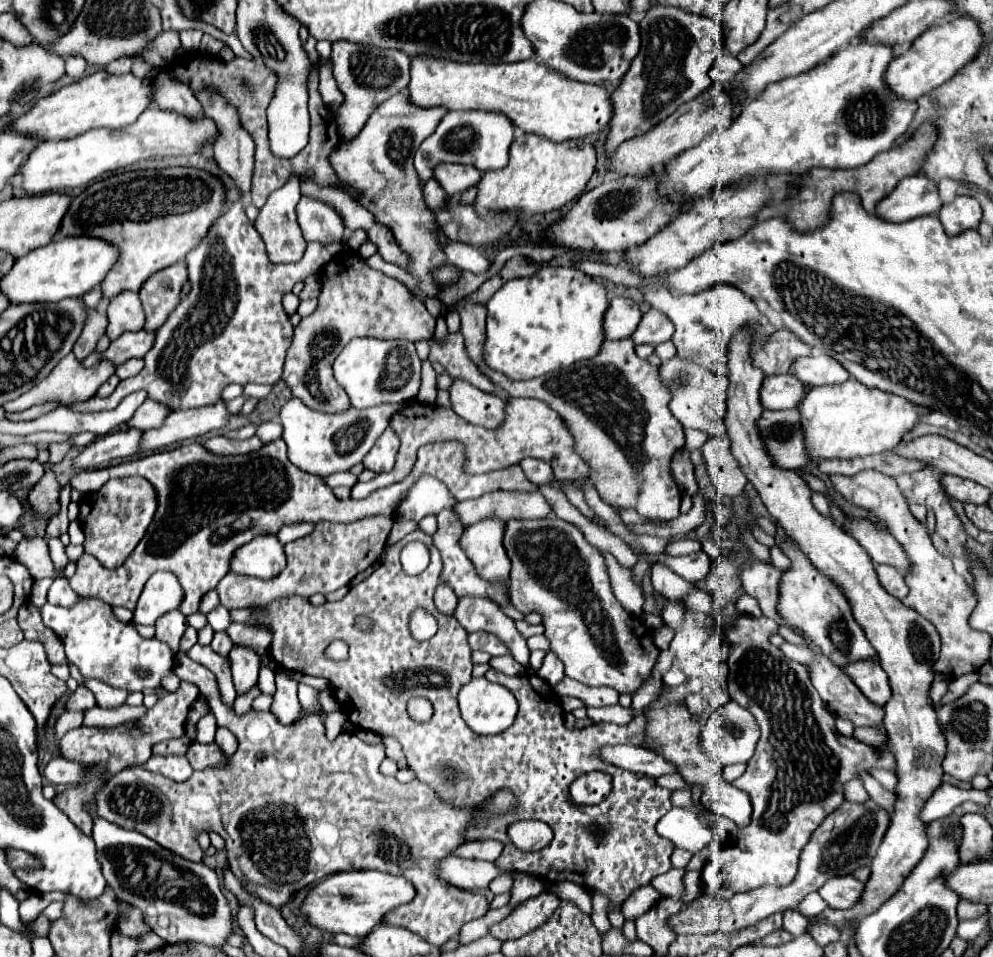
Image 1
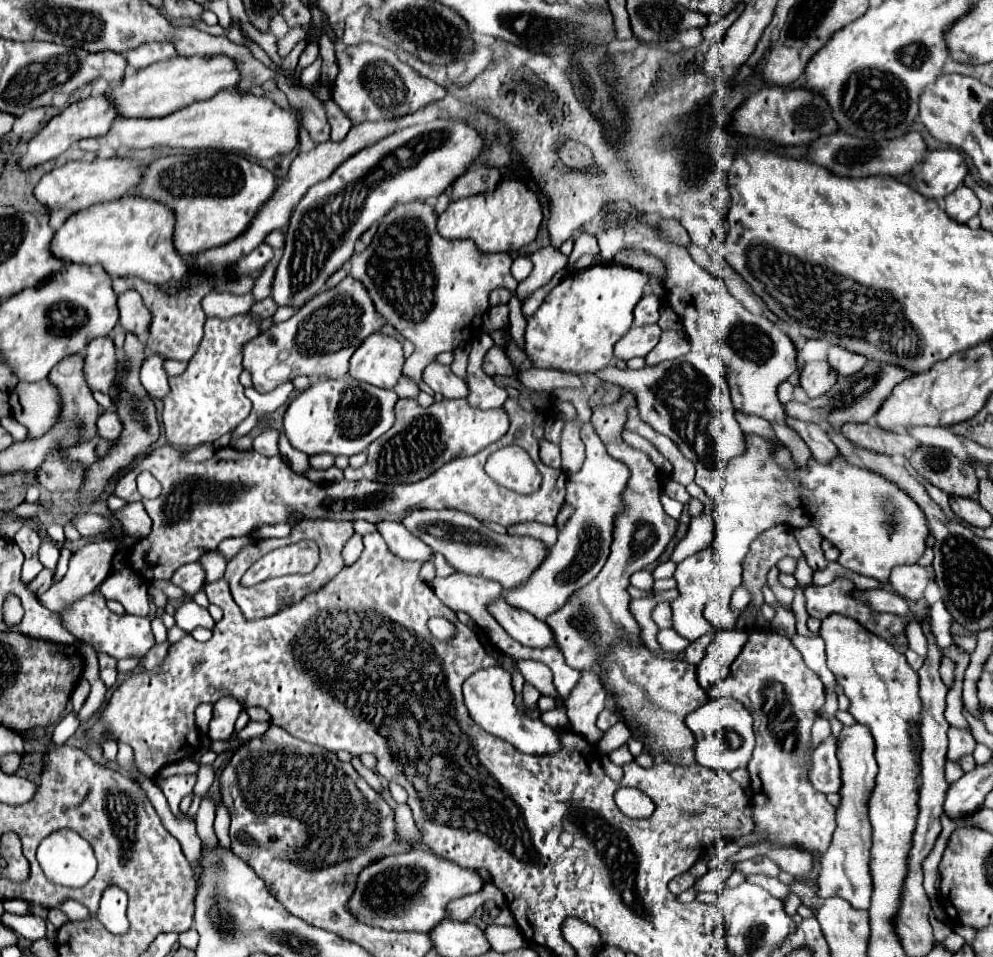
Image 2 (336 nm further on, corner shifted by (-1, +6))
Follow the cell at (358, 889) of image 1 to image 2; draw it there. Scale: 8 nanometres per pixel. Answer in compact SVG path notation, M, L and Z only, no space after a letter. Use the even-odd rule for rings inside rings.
M410 850L386 856L364 868L346 908L362 924L370 924L382 930L430 932L442 918L446 918L444 908L450 900L478 892L482 884L484 882L476 870L462 868L424 850Z

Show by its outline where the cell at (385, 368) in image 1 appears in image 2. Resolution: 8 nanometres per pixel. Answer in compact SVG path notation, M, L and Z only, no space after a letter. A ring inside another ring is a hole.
M376 332L368 336L350 360L350 376L378 388L394 388L406 362L402 342L394 336Z

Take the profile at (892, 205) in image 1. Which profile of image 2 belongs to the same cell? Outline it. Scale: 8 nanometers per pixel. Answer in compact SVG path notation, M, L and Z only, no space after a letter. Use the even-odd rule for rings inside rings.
M934 150L928 152L922 164L922 170L914 176L916 190L926 198L942 198L954 192L968 168L956 150Z

